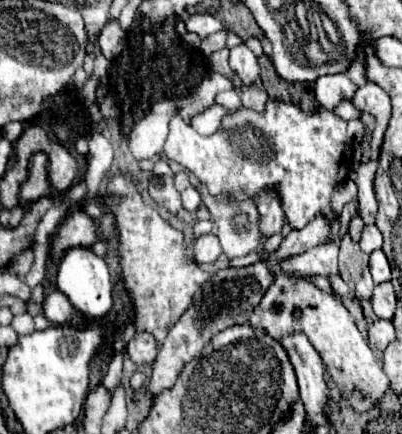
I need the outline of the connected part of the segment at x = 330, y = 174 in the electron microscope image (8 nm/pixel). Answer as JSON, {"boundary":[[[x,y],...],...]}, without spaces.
{"boundary":[[[269,100],[265,114],[239,108],[207,138],[201,138],[183,118],[173,116],[169,122],[165,156],[191,170],[209,194],[231,192],[235,200],[243,200],[247,196],[257,196],[265,186],[275,188],[291,228],[303,228],[319,212],[335,218],[331,210],[331,192],[347,178],[353,154],[353,144],[345,128],[347,122],[325,108],[305,114],[295,104]]]}

